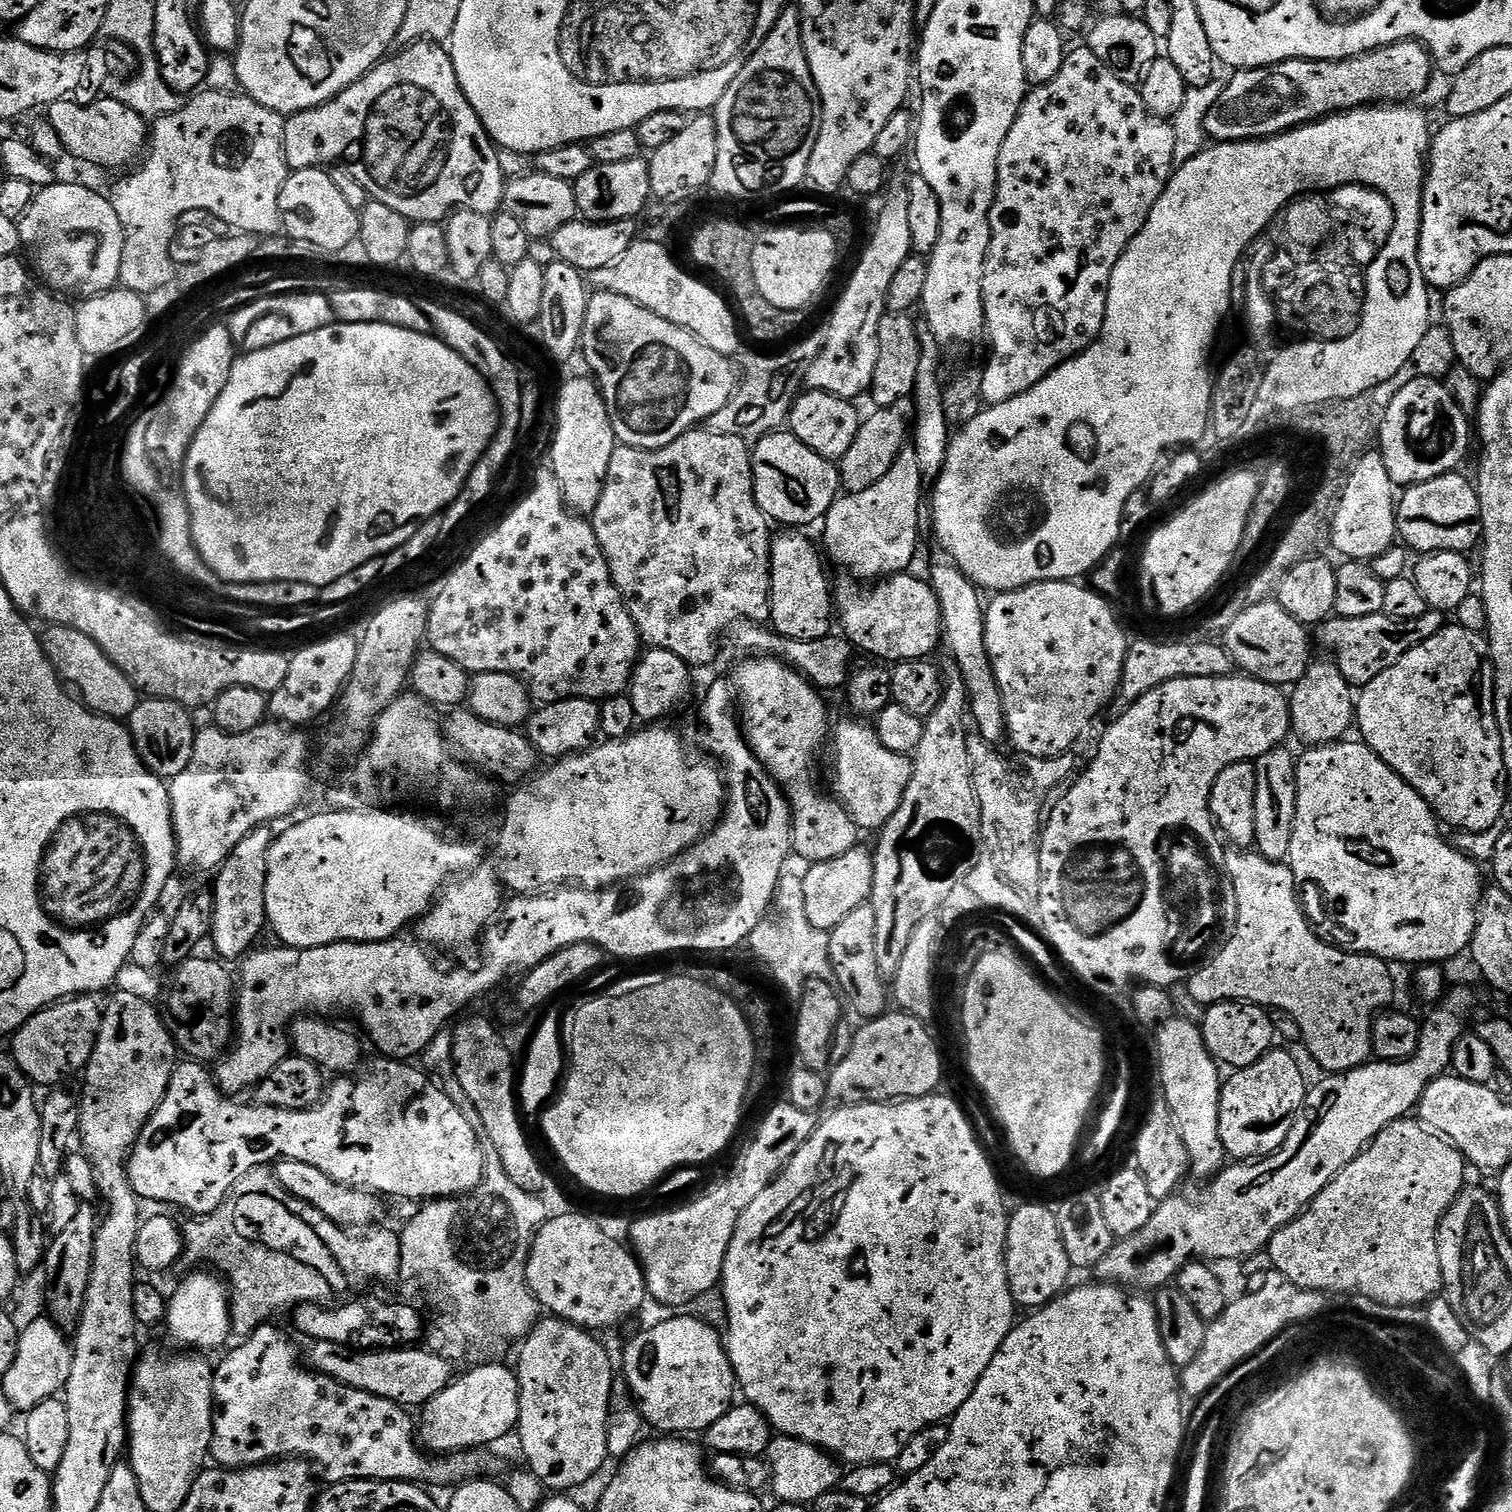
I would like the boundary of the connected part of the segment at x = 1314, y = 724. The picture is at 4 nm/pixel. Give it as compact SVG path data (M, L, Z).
M1324 658L1309 664L1305 673L1294 683L1289 693L1291 733L1305 747L1320 747L1324 743L1337 743L1355 723L1355 695L1353 687L1338 670L1335 661Z

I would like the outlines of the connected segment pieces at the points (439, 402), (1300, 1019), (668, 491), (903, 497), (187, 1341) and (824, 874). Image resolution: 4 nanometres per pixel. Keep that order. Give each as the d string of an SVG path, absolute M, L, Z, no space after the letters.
M333 322L322 330L314 330L314 334L289 335L289 340L280 340L277 344L272 344L269 348L260 348L257 352L248 352L239 357L232 365L231 378L228 385L222 390L222 394L217 398L211 408L208 409L202 426L198 430L196 437L193 437L192 445L188 451L188 458L184 461L182 469L182 488L186 493L188 507L192 511L192 541L195 544L197 553L204 560L205 565L220 576L227 584L262 584L274 582L298 582L309 583L319 590L323 590L330 582L338 582L342 574L350 574L350 570L358 570L371 560L379 560L394 551L398 546L402 546L414 534L420 525L426 520L439 517L444 509L448 508L462 494L474 466L482 458L484 451L490 446L490 442L496 437L496 431L500 428L500 408L496 404L496 399L492 393L492 387L478 370L469 362L466 356L458 354L452 347L444 343L435 335L426 332L415 332L406 330L398 326L389 324L341 324Z
M1232 850L1227 853L1226 865L1228 864L1228 876L1232 879L1232 892L1236 895L1236 933L1228 940L1228 945L1209 962L1205 968L1200 968L1196 973L1187 977L1187 984L1189 986L1190 994L1194 996L1201 1006L1210 1004L1220 1004L1224 1000L1242 1000L1245 1004L1258 1004L1262 1008L1269 1010L1277 1008L1286 1014L1290 1014L1298 1022L1298 1026L1302 1030L1304 1039L1302 1041L1303 1047L1308 1047L1308 1052L1321 1064L1328 1074L1335 1074L1337 1072L1348 1072L1351 1068L1358 1068L1361 1064L1369 1063L1372 1056L1372 1022L1374 1017L1381 1010L1387 1009L1388 1004L1392 1000L1392 995L1396 992L1396 984L1392 981L1392 972L1387 963L1377 958L1377 956L1370 956L1361 954L1351 950L1343 952L1340 948L1335 948L1332 944L1327 944L1324 940L1319 940L1316 937L1314 929L1308 925L1308 920L1304 917L1304 912L1300 909L1300 900L1296 897L1296 887L1298 881L1296 875L1292 873L1291 868L1287 863L1268 860L1265 856L1260 855L1255 850Z
M693 430L682 434L670 446L661 448L630 448L618 446L610 458L610 470L604 479L602 498L598 498L598 506L590 513L592 529L604 551L606 562L610 566L612 580L622 594L628 613L634 618L640 639L645 645L662 650L670 650L670 654L678 654L689 666L708 664L716 656L716 639L727 633L729 629L741 622L768 622L772 619L772 542L770 521L756 501L756 491L752 481L752 454L749 441L718 434L707 430Z
M912 446L901 447L898 458L878 482L866 486L861 492L845 491L836 497L836 501L830 506L822 521L824 527L824 548L828 551L827 559L845 568L847 575L857 582L879 582L885 578L891 578L897 574L909 571L912 559L916 556L916 543L922 537L919 526L919 510L922 507L920 495L926 492L923 482L921 467L918 466L918 454Z
M196 1270L183 1279L176 1293L168 1300L166 1329L178 1343L185 1344L188 1350L222 1347L228 1340L228 1332L230 1336L233 1331L229 1285L212 1270Z
M863 846L851 848L842 854L839 861L827 860L824 864L812 864L809 872L803 873L805 886L805 910L810 922L824 932L831 932L858 906L869 903L874 886L874 868L876 861L871 851Z

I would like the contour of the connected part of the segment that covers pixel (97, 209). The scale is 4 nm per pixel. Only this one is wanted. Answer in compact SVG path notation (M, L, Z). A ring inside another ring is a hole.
M63 182L49 184L47 188L37 191L34 202L18 223L20 243L26 252L28 248L27 259L35 275L53 292L68 298L73 298L72 296L87 298L101 296L103 292L113 291L119 285L124 230L107 195L99 196L94 189L83 188L80 184L63 184Z

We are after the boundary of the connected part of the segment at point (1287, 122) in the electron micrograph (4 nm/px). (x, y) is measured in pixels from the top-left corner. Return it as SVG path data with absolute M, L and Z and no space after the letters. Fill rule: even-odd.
M1403 40L1385 48L1375 48L1349 60L1287 60L1281 64L1269 64L1267 68L1246 68L1235 73L1232 81L1224 84L1218 102L1206 114L1205 133L1213 141L1262 140L1265 136L1279 136L1304 124L1335 116L1353 108L1380 106L1385 102L1408 102L1428 84L1434 73L1432 57L1423 44L1415 40Z

